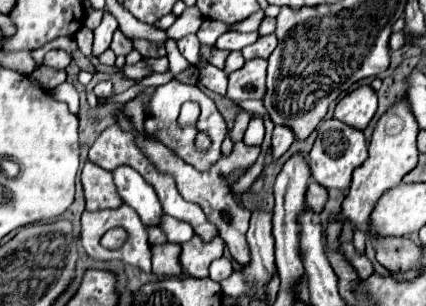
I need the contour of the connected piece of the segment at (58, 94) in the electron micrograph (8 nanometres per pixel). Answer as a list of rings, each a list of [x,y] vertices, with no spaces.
[[[64,82],[64,84],[56,86],[54,90],[50,90],[50,94],[52,94],[52,98],[54,98],[54,100],[66,102],[66,104],[70,106],[70,112],[78,116],[78,110],[80,110],[80,106],[78,106],[78,92],[76,92],[76,88],[74,88],[72,84]]]

